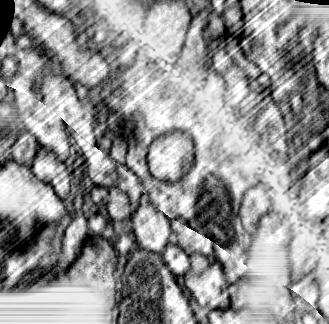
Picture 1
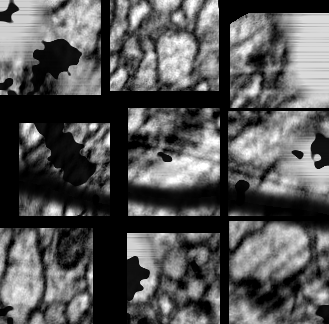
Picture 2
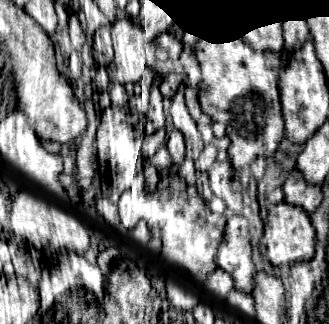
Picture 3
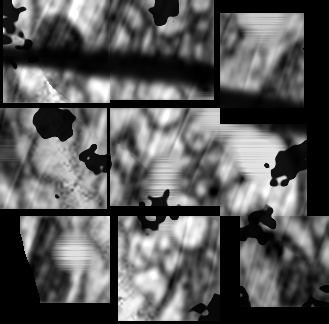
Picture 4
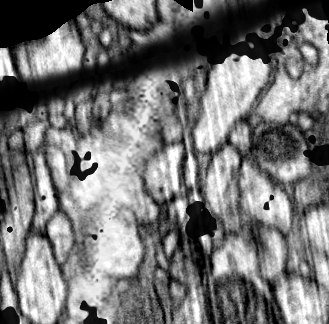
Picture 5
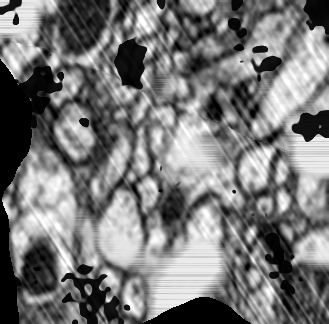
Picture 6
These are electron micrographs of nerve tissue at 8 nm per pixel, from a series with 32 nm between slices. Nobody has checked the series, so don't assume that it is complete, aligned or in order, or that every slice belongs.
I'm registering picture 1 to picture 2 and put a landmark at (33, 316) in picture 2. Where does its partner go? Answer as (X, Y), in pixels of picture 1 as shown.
(220, 269)

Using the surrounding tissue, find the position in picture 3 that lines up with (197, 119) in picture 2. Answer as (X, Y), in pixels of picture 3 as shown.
(124, 100)

